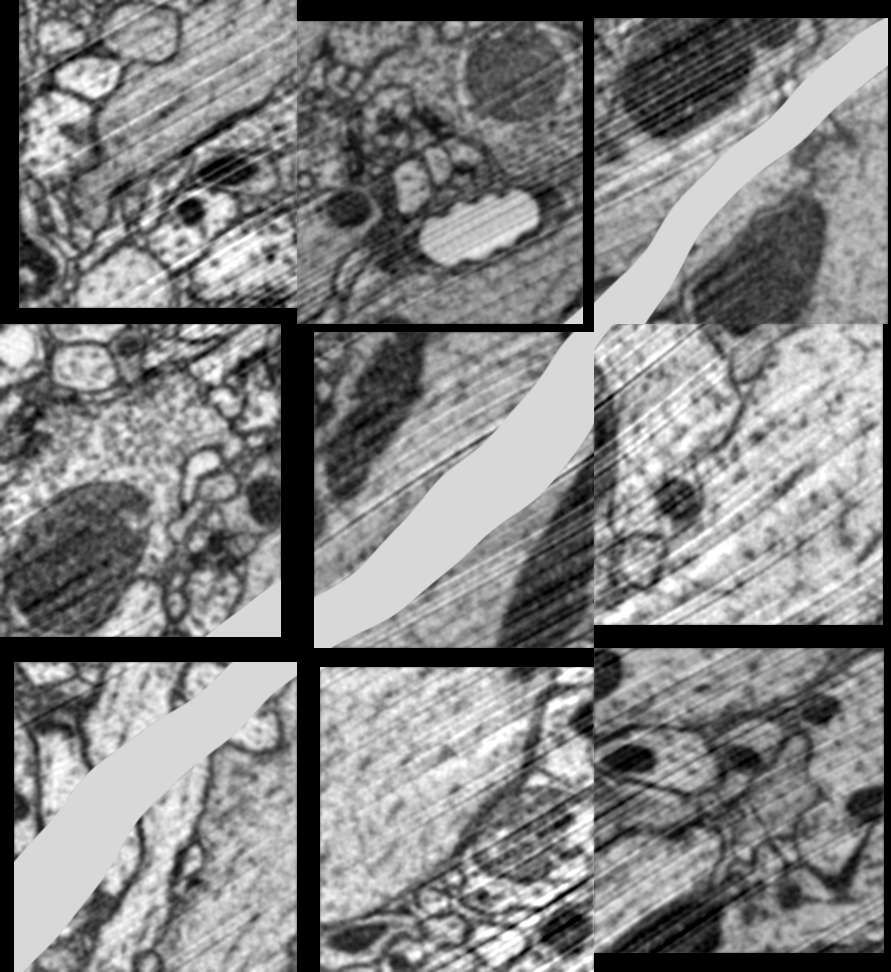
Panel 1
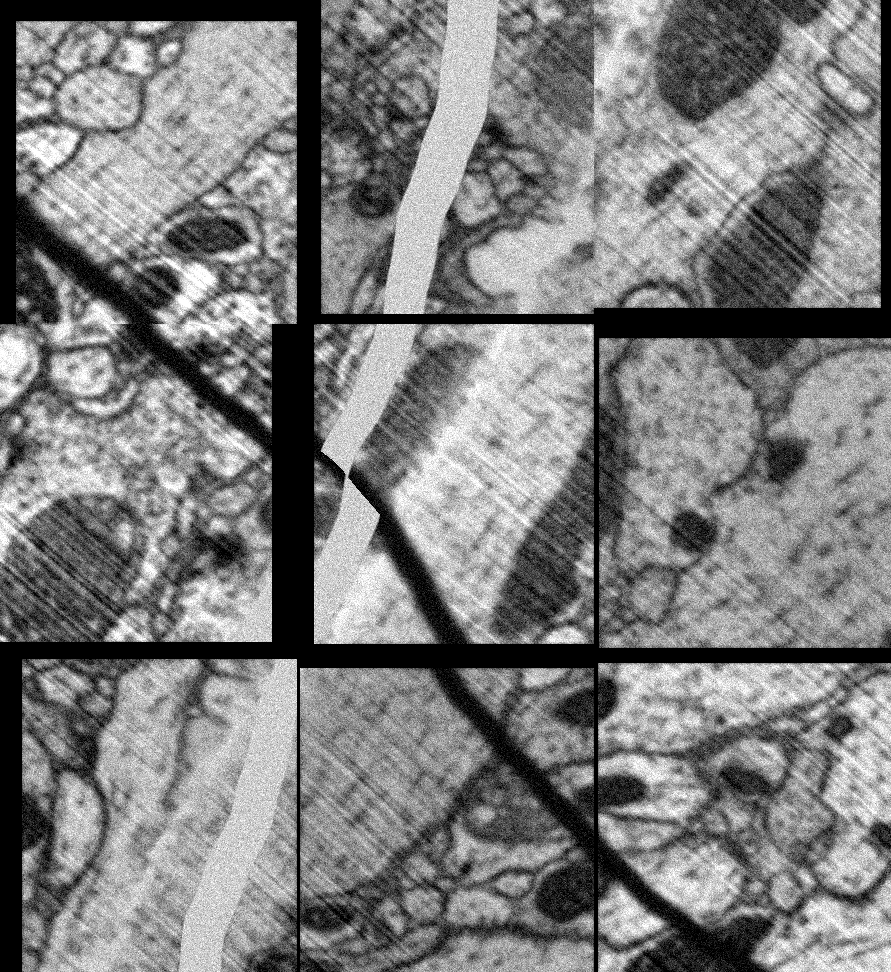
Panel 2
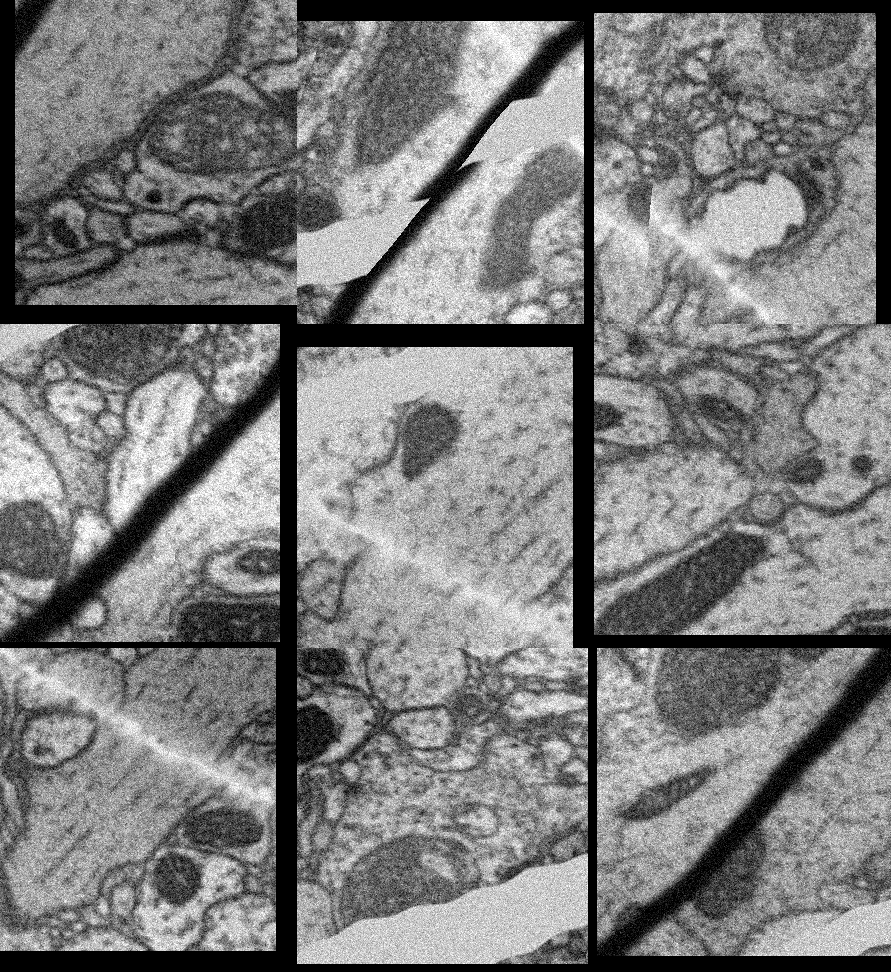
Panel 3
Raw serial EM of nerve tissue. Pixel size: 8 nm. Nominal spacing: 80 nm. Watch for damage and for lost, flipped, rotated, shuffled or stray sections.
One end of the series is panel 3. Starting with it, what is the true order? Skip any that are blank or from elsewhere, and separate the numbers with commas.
3, 2, 1

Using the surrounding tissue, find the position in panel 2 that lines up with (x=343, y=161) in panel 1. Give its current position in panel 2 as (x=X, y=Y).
(x=362, y=157)

